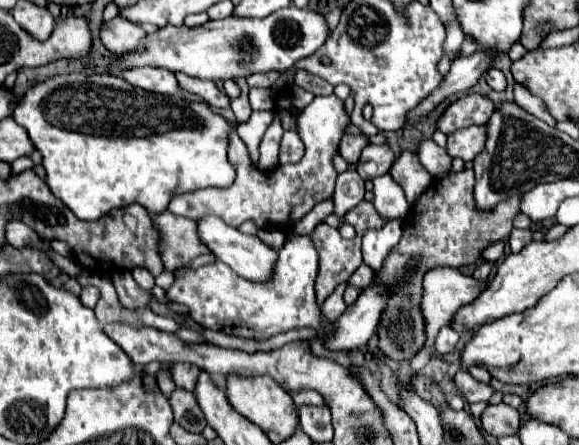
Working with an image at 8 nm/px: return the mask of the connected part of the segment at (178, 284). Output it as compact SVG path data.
M294 236L286 242L286 246L278 252L276 272L272 280L264 284L256 284L236 276L226 264L216 262L200 268L184 268L184 274L176 274L174 284L166 290L166 298L176 304L184 304L188 308L188 316L202 324L204 328L218 330L238 338L266 340L280 332L288 332L292 328L312 326L318 328L324 336L332 330L332 324L320 328L322 316L316 306L314 282L318 274L318 252L308 240L308 236Z

